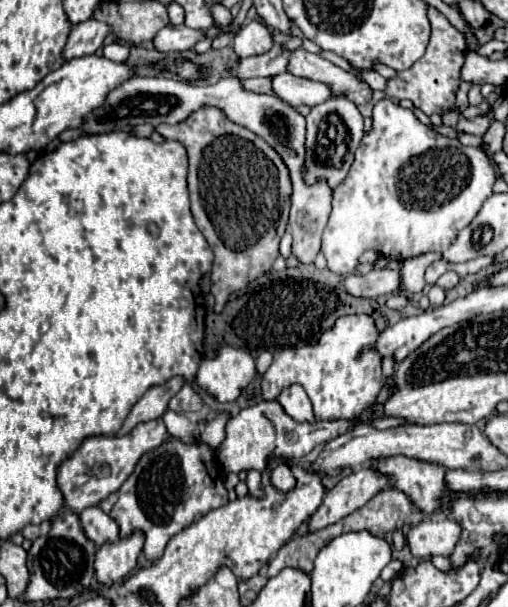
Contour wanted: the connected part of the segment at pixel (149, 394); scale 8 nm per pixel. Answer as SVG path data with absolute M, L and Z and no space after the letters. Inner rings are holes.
M173 377L165 385L157 385L157 387L151 387L149 391L145 391L145 395L129 411L129 415L127 415L123 427L119 429L117 435L129 433L137 423L145 423L145 421L161 417L165 413L165 409L167 409L169 399L173 395L177 395L183 385L185 385L183 377Z

